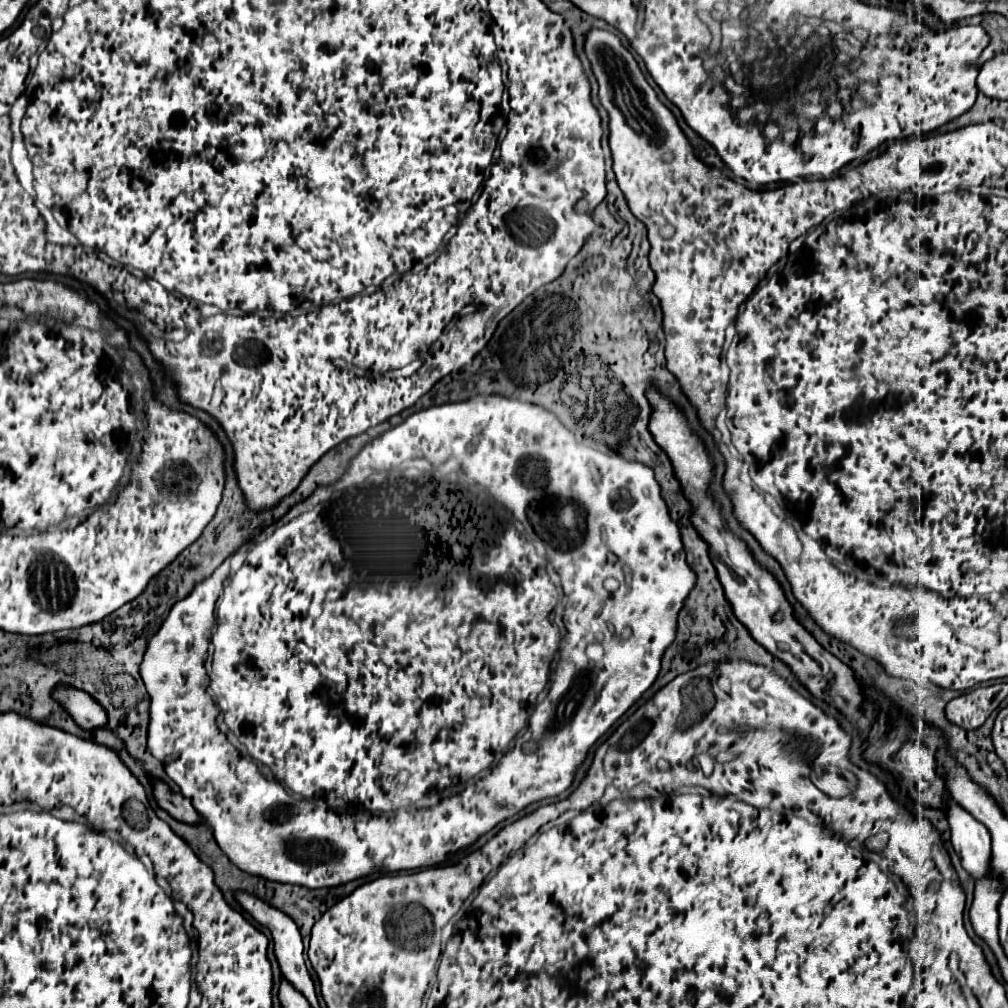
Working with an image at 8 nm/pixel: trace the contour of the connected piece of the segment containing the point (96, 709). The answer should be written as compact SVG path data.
M57 685L53 697L65 705L65 713L69 713L81 729L95 731L107 725L105 709L87 691L79 691L73 685Z

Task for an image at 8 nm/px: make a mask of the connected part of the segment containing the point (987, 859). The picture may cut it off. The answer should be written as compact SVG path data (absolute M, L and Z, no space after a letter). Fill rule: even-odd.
M949 805L947 819L951 825L951 843L961 857L963 869L973 879L983 879L991 871L991 835L961 805Z

